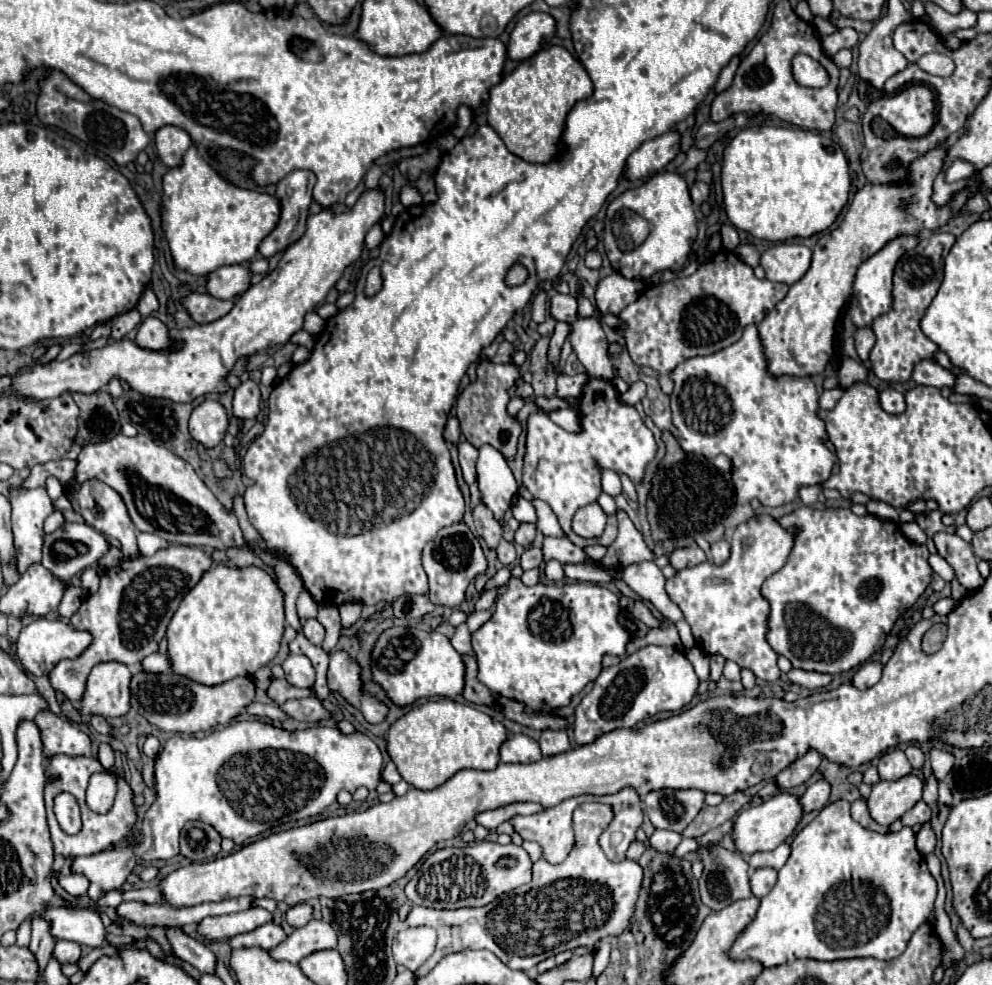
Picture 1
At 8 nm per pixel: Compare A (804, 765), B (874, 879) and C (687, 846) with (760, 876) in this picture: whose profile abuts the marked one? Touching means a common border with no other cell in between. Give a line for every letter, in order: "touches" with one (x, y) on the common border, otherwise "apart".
A: apart
B: touches (772, 887)
C: apart

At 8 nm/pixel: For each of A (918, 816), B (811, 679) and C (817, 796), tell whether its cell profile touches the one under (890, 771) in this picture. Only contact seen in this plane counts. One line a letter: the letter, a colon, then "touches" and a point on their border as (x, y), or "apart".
A: apart
B: apart
C: apart

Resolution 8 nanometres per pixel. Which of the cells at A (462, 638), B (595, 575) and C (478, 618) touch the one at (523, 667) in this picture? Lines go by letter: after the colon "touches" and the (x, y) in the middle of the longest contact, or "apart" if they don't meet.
A: touches (472, 645)
B: touches (585, 581)
C: touches (484, 623)

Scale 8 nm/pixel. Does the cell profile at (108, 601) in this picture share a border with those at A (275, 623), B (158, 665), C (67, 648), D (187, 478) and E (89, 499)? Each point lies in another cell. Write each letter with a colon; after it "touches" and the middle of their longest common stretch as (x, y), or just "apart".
A: touches (184, 596)
B: touches (146, 656)
C: touches (81, 652)
D: touches (191, 545)
E: touches (131, 558)

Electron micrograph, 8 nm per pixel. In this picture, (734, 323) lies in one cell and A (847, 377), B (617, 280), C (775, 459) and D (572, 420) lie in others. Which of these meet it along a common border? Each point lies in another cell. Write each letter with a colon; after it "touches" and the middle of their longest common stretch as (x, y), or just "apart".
A: apart
B: touches (633, 300)
C: touches (706, 354)
D: apart

